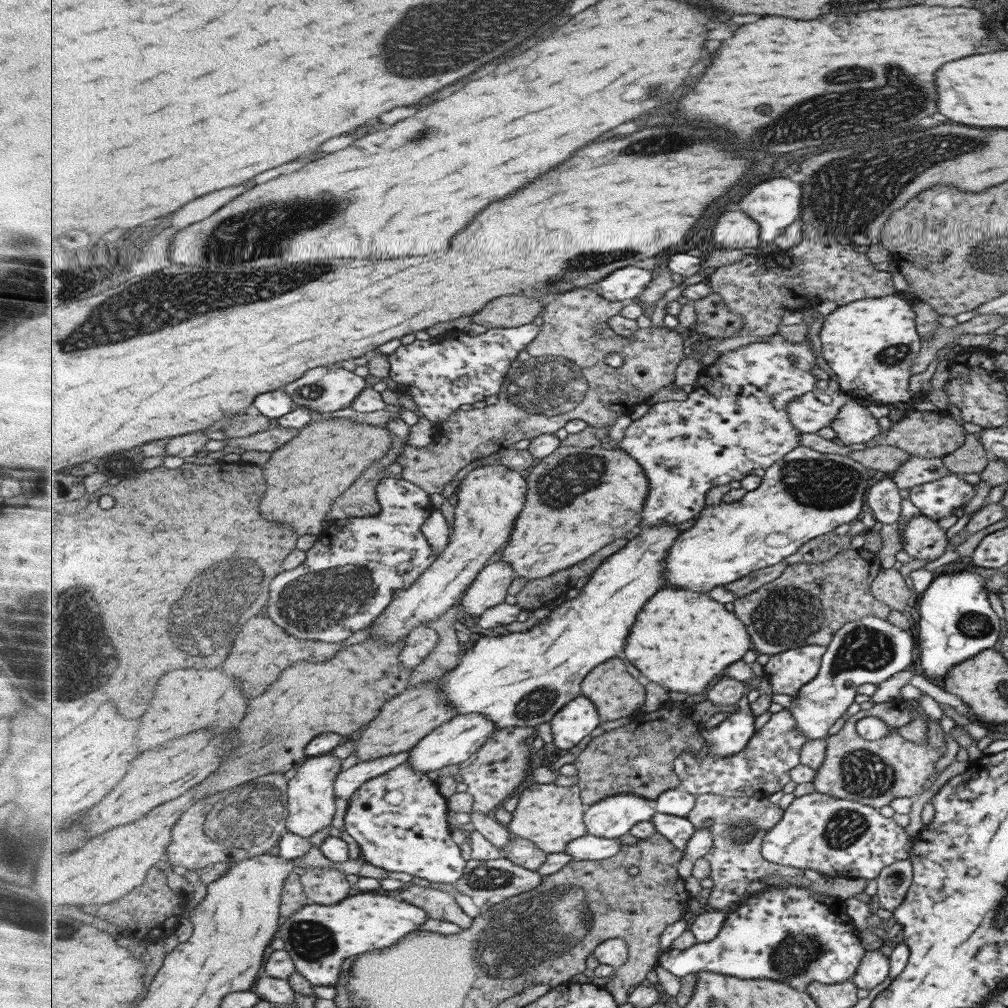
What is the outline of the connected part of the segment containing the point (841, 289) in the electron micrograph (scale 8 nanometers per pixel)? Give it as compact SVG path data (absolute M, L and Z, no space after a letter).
M803 238L798 245L784 252L769 249L767 256L760 258L746 255L741 262L733 262L723 268L717 268L710 274L707 282L715 293L725 299L725 303L729 305L733 313L745 319L738 334L743 331L763 337L777 335L781 316L787 310L797 311L801 310L801 307L809 308L823 300L833 300L837 306L843 306L865 298L881 298L881 296L891 296L897 293L891 282L891 273L874 269L865 253L859 254L853 250L853 242L841 245L840 241L821 241L821 238L817 241Z

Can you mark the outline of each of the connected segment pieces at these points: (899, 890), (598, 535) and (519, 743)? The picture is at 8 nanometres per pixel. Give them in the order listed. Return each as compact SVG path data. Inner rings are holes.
M908 858L893 861L889 866L883 867L874 879L877 883L877 892L874 897L885 910L893 912L901 904L912 882L911 862Z
M561 445L551 456L538 460L528 476L528 497L500 560L509 562L517 572L516 578L524 578L526 582L547 578L587 560L617 538L625 538L635 526L640 526L650 484L637 459L622 448Z
M531 726L499 729L479 751L459 765L460 776L468 786L467 791L475 798L473 815L492 815L507 798L518 796L523 788L530 785L533 772L531 764L535 756L535 748L533 744L529 744L533 738L533 730L534 727Z

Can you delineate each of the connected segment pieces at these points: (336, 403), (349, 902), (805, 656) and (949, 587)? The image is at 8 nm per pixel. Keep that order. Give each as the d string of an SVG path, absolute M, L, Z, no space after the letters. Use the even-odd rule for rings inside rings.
M318 367L317 369L309 370L300 380L279 389L291 396L292 401L298 407L311 408L319 416L327 412L338 412L352 407L352 403L356 402L357 398L360 398L367 386L367 378L361 378L355 372L349 372L345 368Z
M365 892L351 895L344 901L334 905L321 905L311 902L303 906L293 916L283 918L281 930L278 936L284 942L284 950L297 965L299 973L305 975L314 986L337 986L341 980L341 968L343 964L359 954L371 952L371 950L382 950L393 947L417 930L427 922L428 912L413 903L397 899L392 894L385 892Z
M809 645L772 655L763 666L763 672L770 680L774 693L799 696L801 688L809 684L819 671L825 650L824 646Z
M959 569L936 576L927 588L915 597L911 615L913 633L919 643L919 666L929 680L943 681L947 670L967 658L973 658L981 650L991 648L1001 624L987 600L988 591L983 588L983 578L973 569Z

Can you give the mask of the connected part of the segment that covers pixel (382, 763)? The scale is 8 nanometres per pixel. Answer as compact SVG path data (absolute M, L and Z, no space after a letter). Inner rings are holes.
M411 750L401 752L401 754L393 754L393 756L381 756L377 760L369 760L369 762L359 762L347 770L338 774L335 783L336 797L341 800L350 802L353 794L371 778L377 778L397 766L401 766L404 762L408 762Z

